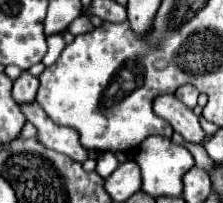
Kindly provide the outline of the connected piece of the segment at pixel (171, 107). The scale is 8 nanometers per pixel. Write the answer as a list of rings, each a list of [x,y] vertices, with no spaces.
[[[160,94],[152,104],[156,116],[168,120],[174,132],[182,134],[182,138],[188,142],[202,144],[206,134],[198,122],[198,116],[192,110],[188,110],[188,106],[184,106],[174,94]]]

